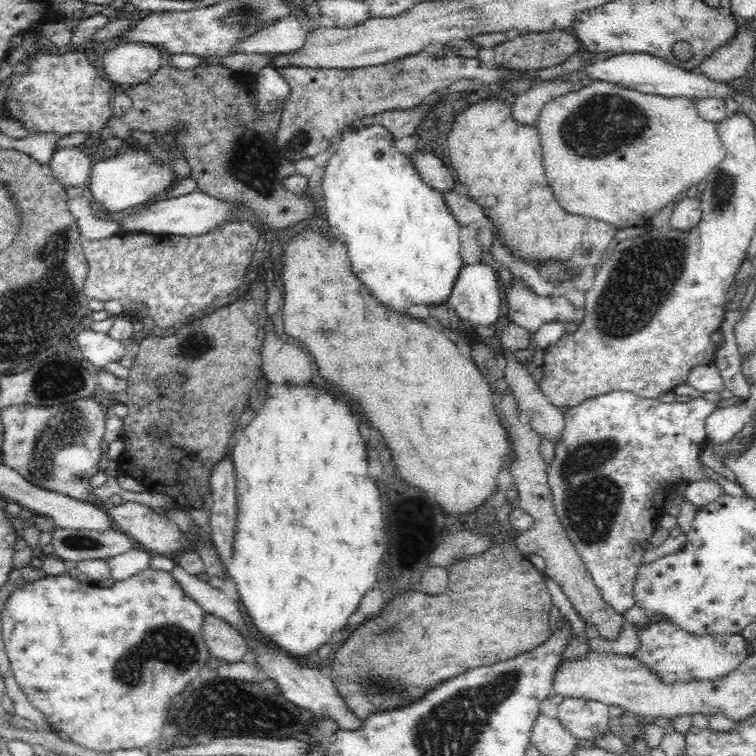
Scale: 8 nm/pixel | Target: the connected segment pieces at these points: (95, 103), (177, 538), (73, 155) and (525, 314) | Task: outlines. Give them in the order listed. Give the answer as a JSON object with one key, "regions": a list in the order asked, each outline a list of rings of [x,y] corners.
{"regions":[[[[68,52],[64,56],[40,54],[30,62],[30,72],[24,76],[12,74],[6,106],[12,118],[24,124],[32,134],[37,132],[96,132],[108,125],[113,117],[115,86],[102,80],[99,74],[80,52]]],[[[124,502],[114,506],[110,512],[112,521],[118,524],[124,534],[137,541],[138,547],[157,555],[166,555],[190,547],[192,539],[180,531],[180,528],[159,511],[150,510],[137,502]]],[[[68,146],[52,153],[49,167],[64,187],[80,187],[89,181],[90,160],[79,147]]],[[[516,277],[506,290],[506,300],[509,320],[528,330],[531,335],[536,333],[542,324],[556,320],[580,326],[585,313],[583,309],[578,309],[570,303],[566,297],[535,295],[524,281]]]]}

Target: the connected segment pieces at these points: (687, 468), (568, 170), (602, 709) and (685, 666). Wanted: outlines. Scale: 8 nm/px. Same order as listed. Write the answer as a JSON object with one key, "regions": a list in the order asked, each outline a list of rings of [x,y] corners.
{"regions":[[[[612,391],[608,394],[595,396],[584,400],[580,404],[570,408],[565,412],[565,427],[561,435],[555,442],[554,459],[547,465],[547,483],[553,494],[553,505],[555,513],[559,517],[565,533],[571,544],[575,547],[580,559],[584,562],[585,567],[591,574],[595,586],[598,588],[601,598],[613,608],[614,611],[623,615],[630,607],[635,604],[633,599],[633,584],[636,581],[637,569],[641,566],[642,557],[645,554],[644,544],[646,538],[650,539],[658,526],[658,520],[664,513],[663,502],[676,485],[686,480],[689,482],[705,480],[708,477],[698,460],[698,451],[704,447],[706,436],[705,419],[718,408],[718,402],[708,401],[703,397],[691,399],[689,402],[670,402],[664,403],[659,399],[643,399],[636,396],[633,392]]],[[[594,80],[586,88],[584,87],[578,91],[563,94],[556,97],[555,100],[549,101],[541,109],[537,122],[534,125],[536,126],[537,134],[540,135],[545,176],[550,187],[553,189],[554,198],[560,203],[560,206],[567,213],[610,223],[617,230],[624,230],[625,228],[630,228],[630,226],[649,226],[650,220],[656,212],[664,208],[666,204],[670,204],[680,193],[685,194],[687,189],[692,186],[696,187],[705,180],[709,172],[712,172],[712,169],[716,168],[719,162],[722,162],[727,153],[717,135],[717,124],[711,121],[704,121],[699,116],[694,102],[689,97],[665,97],[652,93],[642,93],[636,89],[623,88],[622,86],[604,81]]],[[[563,698],[557,706],[560,723],[580,740],[596,740],[610,734],[608,705],[587,698]]],[[[650,622],[646,628],[637,632],[637,637],[639,647],[634,657],[649,666],[664,681],[717,680],[718,677],[732,673],[748,657],[746,639],[740,634],[690,635],[670,622]]]]}

